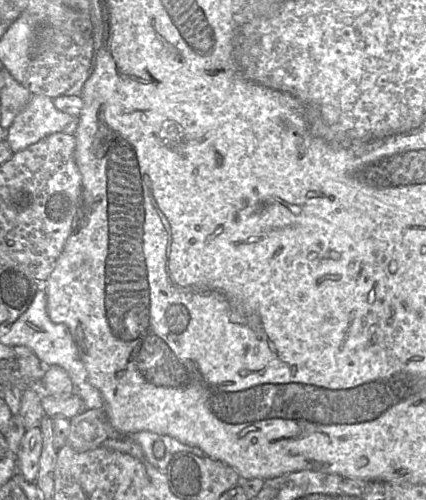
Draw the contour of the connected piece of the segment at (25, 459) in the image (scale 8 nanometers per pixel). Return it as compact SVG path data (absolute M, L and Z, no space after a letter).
M33 427L25 432L16 454L17 472L30 482L35 483L38 476L42 445L41 429Z

